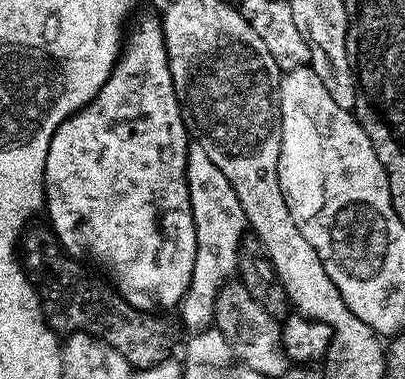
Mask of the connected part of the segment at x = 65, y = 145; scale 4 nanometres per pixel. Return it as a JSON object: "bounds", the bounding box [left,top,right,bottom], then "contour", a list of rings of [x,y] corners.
{"bounds":[43,16,197,313],"contour":[[[147,16],[135,24],[131,33],[126,33],[121,44],[115,69],[109,74],[105,86],[101,86],[98,94],[90,100],[79,112],[74,112],[69,119],[61,122],[57,130],[51,136],[49,150],[43,158],[43,194],[45,197],[46,223],[49,225],[59,244],[68,256],[76,258],[87,258],[91,255],[109,275],[114,287],[120,296],[124,296],[129,306],[139,309],[141,312],[154,313],[155,308],[178,309],[179,303],[183,301],[184,294],[189,290],[189,282],[193,274],[193,258],[197,258],[197,230],[193,222],[193,210],[189,202],[189,186],[187,185],[186,171],[171,172],[171,140],[186,141],[189,136],[188,121],[183,118],[183,107],[179,105],[179,99],[173,86],[173,78],[169,70],[169,58],[165,50],[165,38],[163,37],[163,26],[158,19]]]}

